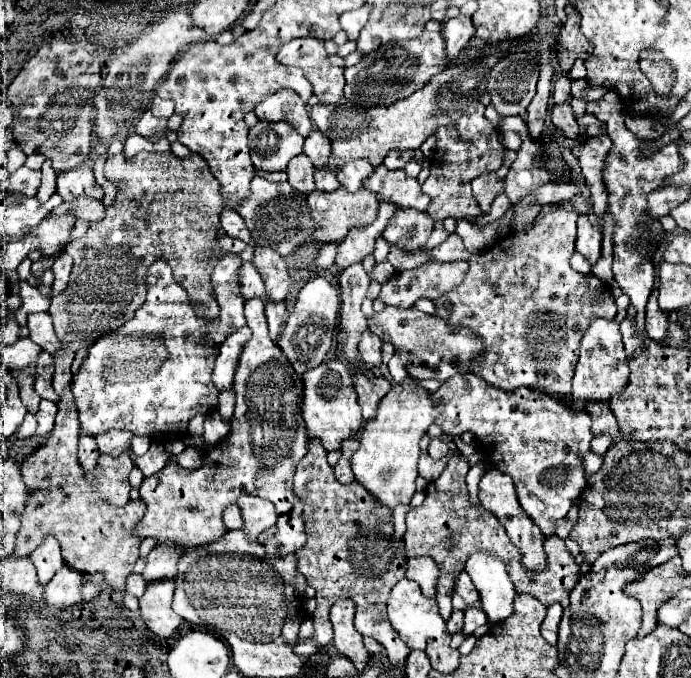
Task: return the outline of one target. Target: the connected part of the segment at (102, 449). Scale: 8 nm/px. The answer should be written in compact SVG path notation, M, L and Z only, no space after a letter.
M107 431L101 435L95 435L95 441L99 447L99 453L119 457L123 451L129 451L131 437L133 433L127 433L127 431Z

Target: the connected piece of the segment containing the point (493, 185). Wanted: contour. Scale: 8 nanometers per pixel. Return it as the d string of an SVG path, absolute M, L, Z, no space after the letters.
M487 173L477 177L475 181L471 181L473 187L473 195L481 207L483 213L489 213L489 205L495 199L495 195L503 193L503 179L497 179L495 173Z

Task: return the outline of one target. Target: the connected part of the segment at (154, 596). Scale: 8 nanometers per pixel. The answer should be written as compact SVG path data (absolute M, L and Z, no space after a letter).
M157 581L153 585L147 585L145 595L139 599L141 617L145 625L159 637L169 639L177 633L183 619L171 609L175 593L173 581Z

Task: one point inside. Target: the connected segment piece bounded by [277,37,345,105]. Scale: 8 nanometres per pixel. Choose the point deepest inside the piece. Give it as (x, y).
(308, 54)

